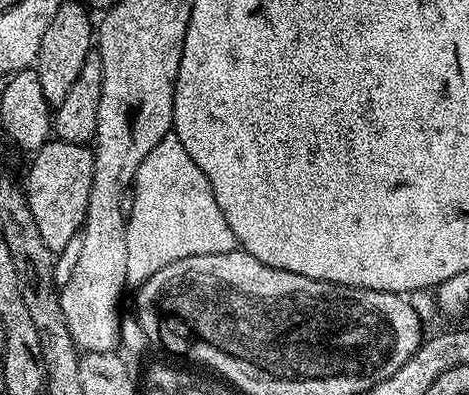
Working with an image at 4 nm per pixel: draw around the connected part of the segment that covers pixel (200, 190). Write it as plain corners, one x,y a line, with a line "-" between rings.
170,131
162,141
151,147
147,159
139,163
139,171
131,186
131,204
127,209
125,222
127,231
127,279
126,286
142,285
155,271
163,271
167,263
175,263
179,259
187,259
191,255
219,255
229,253
238,248
235,231
231,231
231,223
223,215
219,203
215,203
215,191
211,191
211,183
203,171
199,171
199,163
187,155
187,147
179,143
176,133

